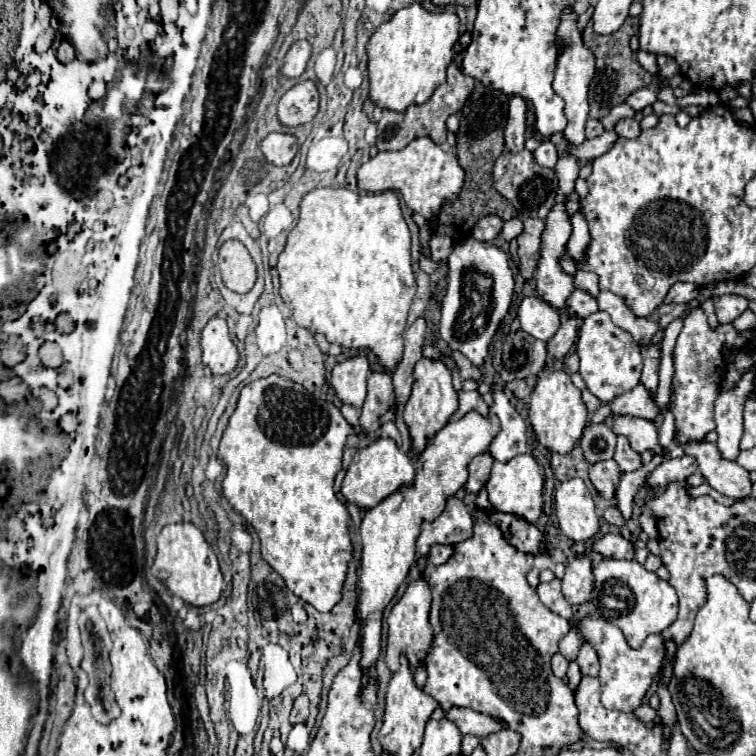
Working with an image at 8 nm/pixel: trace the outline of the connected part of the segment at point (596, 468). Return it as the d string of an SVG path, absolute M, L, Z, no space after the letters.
M600 461L590 467L590 481L604 499L612 499L620 483L620 469L616 461Z

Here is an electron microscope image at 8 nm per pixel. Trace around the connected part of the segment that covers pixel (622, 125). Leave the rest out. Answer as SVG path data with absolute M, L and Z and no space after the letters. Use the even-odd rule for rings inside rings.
M620 119L614 127L614 131L620 135L620 137L626 137L626 139L634 139L640 135L640 125L636 119Z

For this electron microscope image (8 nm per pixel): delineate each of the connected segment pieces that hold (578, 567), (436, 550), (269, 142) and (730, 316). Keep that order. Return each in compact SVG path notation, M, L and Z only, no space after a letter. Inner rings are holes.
M576 557L566 565L566 575L562 577L562 593L570 605L580 605L590 601L594 589L592 561L588 557Z
M432 545L430 553L428 553L428 561L438 567L438 565L442 565L442 563L446 563L450 559L452 551L454 551L452 545Z
M270 133L262 143L260 149L266 157L268 163L276 167L286 167L298 153L298 143L296 137L286 135L286 133Z
M722 295L716 299L714 307L716 307L718 323L726 325L726 323L732 323L734 319L738 319L748 309L748 299L740 297L740 295Z

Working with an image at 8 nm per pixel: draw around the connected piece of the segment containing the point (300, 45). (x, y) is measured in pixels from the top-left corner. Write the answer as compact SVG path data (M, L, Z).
M296 41L296 43L288 49L288 53L286 53L286 57L284 57L282 75L284 75L284 77L294 77L294 79L298 79L298 77L304 73L308 59L310 59L310 43L308 43L308 41Z

